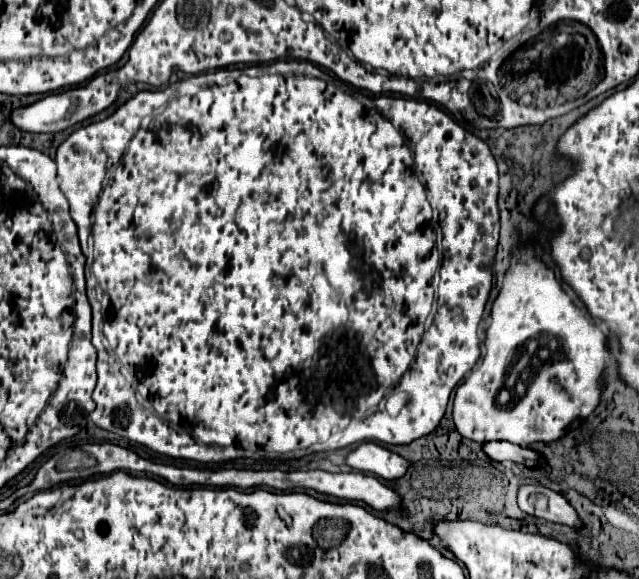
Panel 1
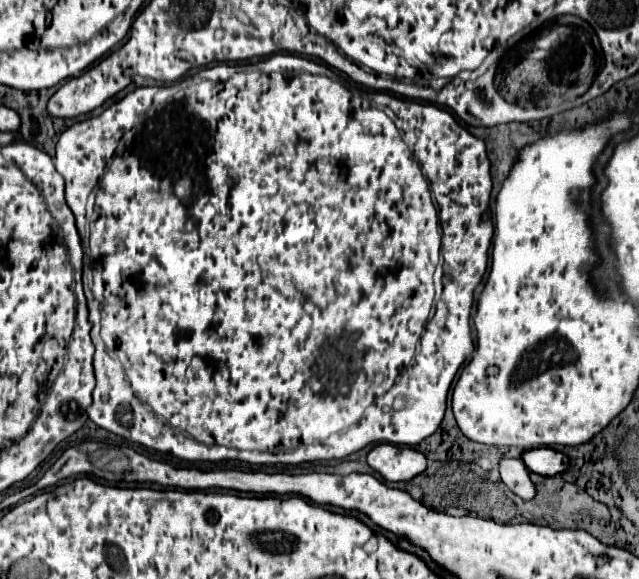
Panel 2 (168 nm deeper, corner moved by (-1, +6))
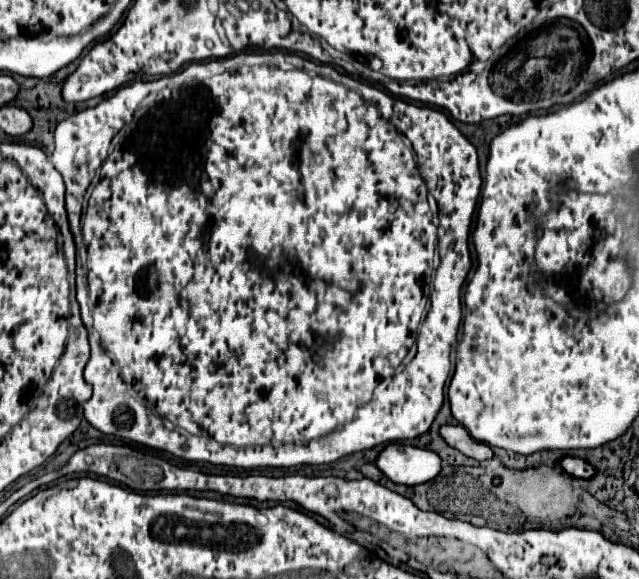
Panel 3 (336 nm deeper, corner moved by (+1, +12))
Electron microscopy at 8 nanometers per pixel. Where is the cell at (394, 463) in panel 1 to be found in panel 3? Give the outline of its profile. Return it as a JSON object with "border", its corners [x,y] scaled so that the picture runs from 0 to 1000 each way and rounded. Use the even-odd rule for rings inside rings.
{"border":[[[607,767],[588,801],[613,832],[632,839],[673,832],[692,812],[692,794],[682,781],[642,767]]]}

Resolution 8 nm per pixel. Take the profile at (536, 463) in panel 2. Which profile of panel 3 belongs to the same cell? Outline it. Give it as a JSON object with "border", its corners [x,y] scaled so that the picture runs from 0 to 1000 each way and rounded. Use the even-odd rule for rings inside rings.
{"border":[[[886,788],[886,791],[879,794],[879,808],[883,808],[892,822],[898,822],[898,826],[914,826],[914,829],[920,829],[920,826],[926,826],[926,822],[933,819],[933,808],[930,808],[926,801],[920,801],[920,798],[908,794],[908,791],[892,791],[892,788]]]}

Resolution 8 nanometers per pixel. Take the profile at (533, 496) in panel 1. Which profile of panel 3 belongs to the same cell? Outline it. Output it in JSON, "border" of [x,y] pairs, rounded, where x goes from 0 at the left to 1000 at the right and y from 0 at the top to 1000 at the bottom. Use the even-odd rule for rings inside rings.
{"border":[[[689,736],[689,753],[695,756],[698,767],[704,767],[707,774],[720,777],[723,784],[736,788],[736,791],[745,791],[745,794],[761,794],[761,791],[770,791],[770,777],[767,770],[761,767],[751,767],[745,760],[736,756],[736,750],[723,739],[723,736]]]}

